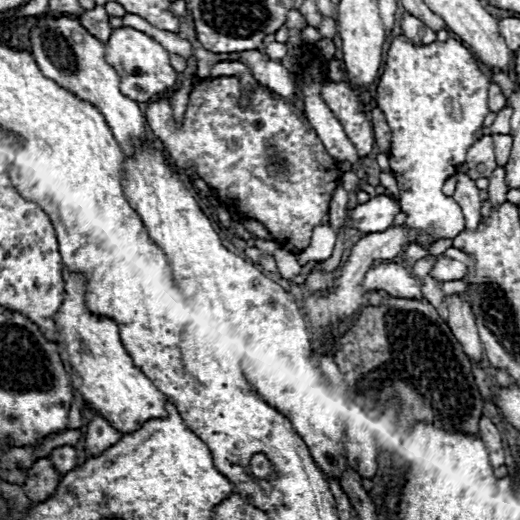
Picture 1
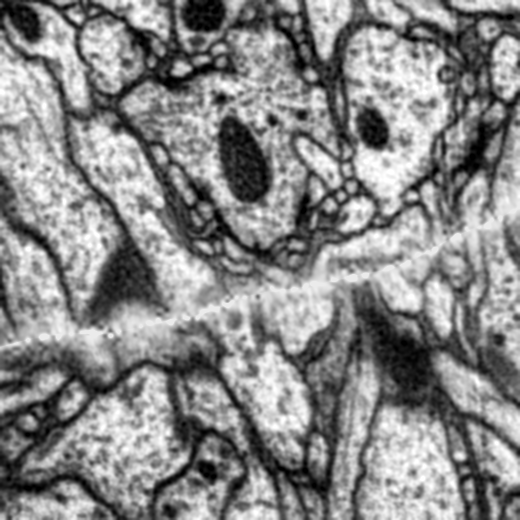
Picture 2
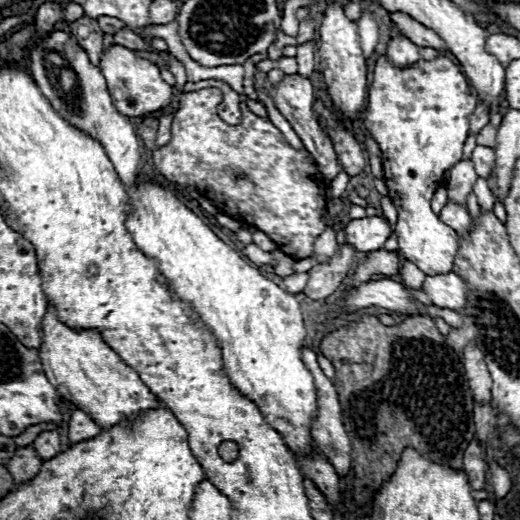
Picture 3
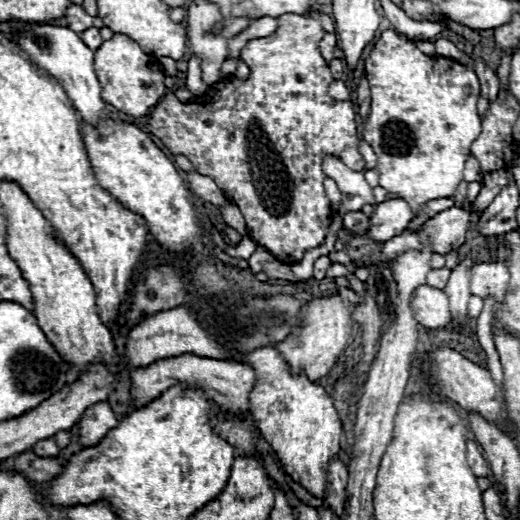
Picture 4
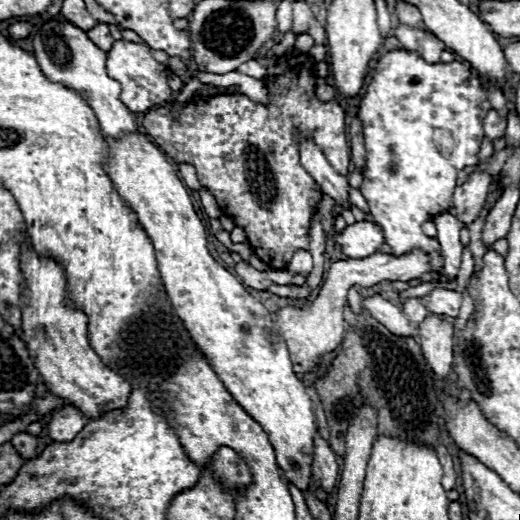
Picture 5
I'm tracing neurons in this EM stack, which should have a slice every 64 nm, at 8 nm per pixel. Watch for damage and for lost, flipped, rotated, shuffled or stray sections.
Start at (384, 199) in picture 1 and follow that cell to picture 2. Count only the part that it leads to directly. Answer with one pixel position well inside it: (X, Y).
(359, 213)

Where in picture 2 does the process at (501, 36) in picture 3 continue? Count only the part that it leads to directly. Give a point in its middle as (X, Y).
(488, 28)

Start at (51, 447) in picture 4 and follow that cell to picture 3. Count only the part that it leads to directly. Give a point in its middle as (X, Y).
(47, 445)

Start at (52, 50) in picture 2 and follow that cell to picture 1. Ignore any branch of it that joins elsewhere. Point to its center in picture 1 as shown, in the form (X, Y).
(65, 52)

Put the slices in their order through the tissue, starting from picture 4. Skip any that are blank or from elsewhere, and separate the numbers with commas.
4, 2, 5, 1, 3

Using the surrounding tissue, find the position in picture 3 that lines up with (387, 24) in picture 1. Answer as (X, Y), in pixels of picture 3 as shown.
(369, 39)

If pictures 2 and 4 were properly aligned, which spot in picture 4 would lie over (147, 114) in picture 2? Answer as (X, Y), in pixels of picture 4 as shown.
(172, 129)

